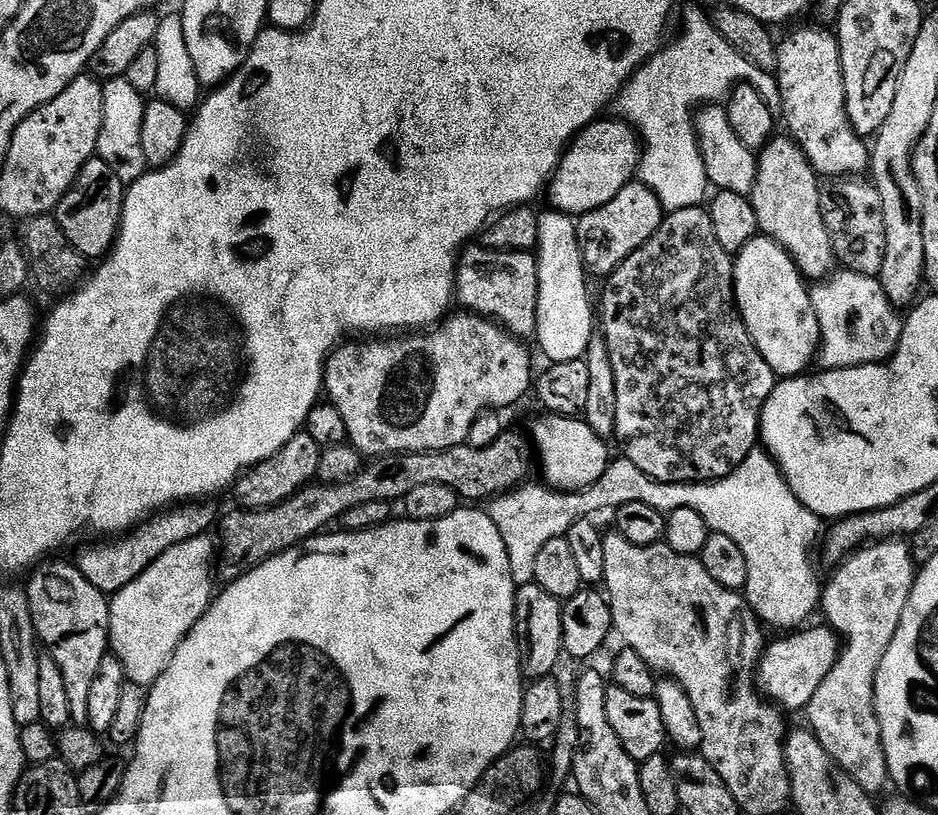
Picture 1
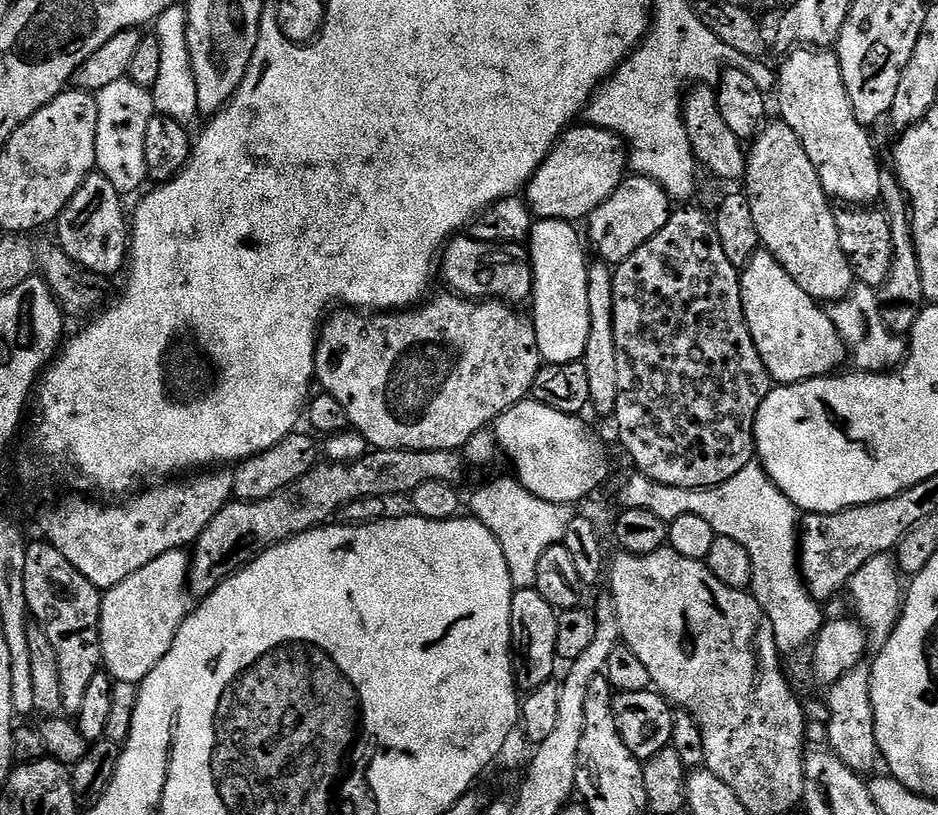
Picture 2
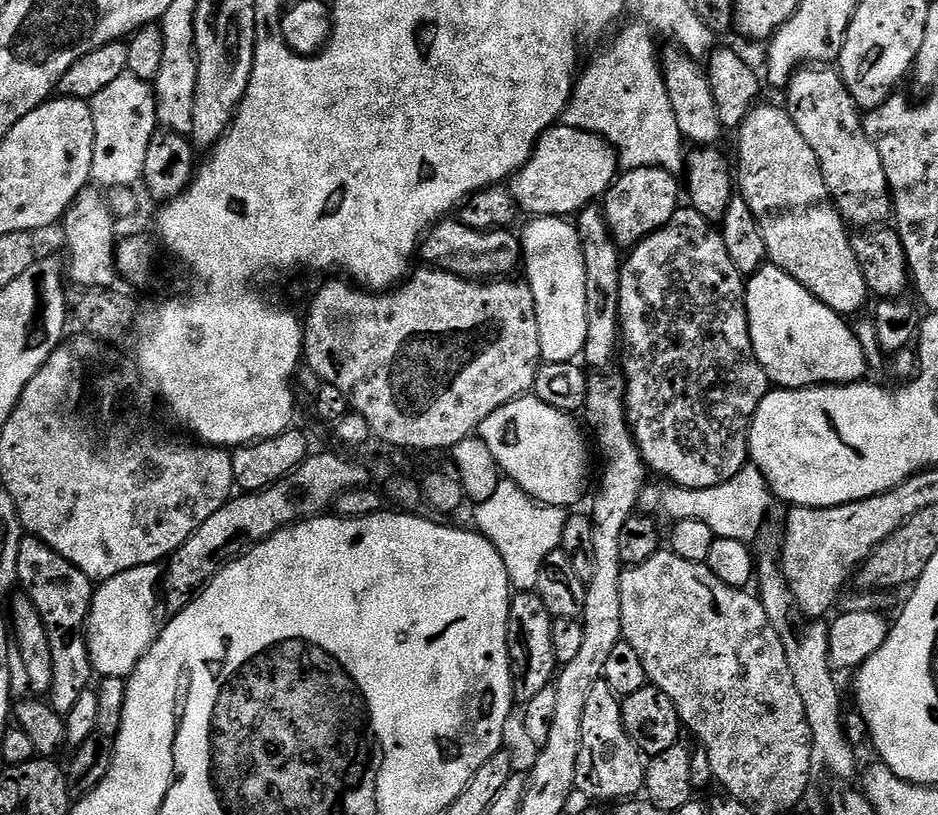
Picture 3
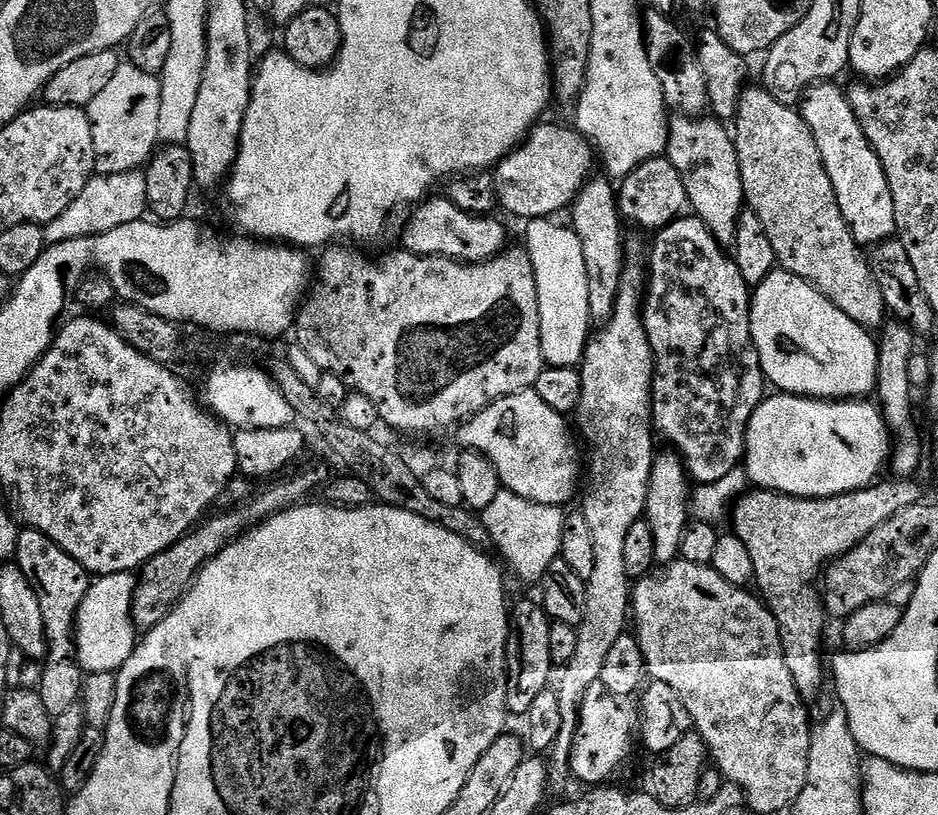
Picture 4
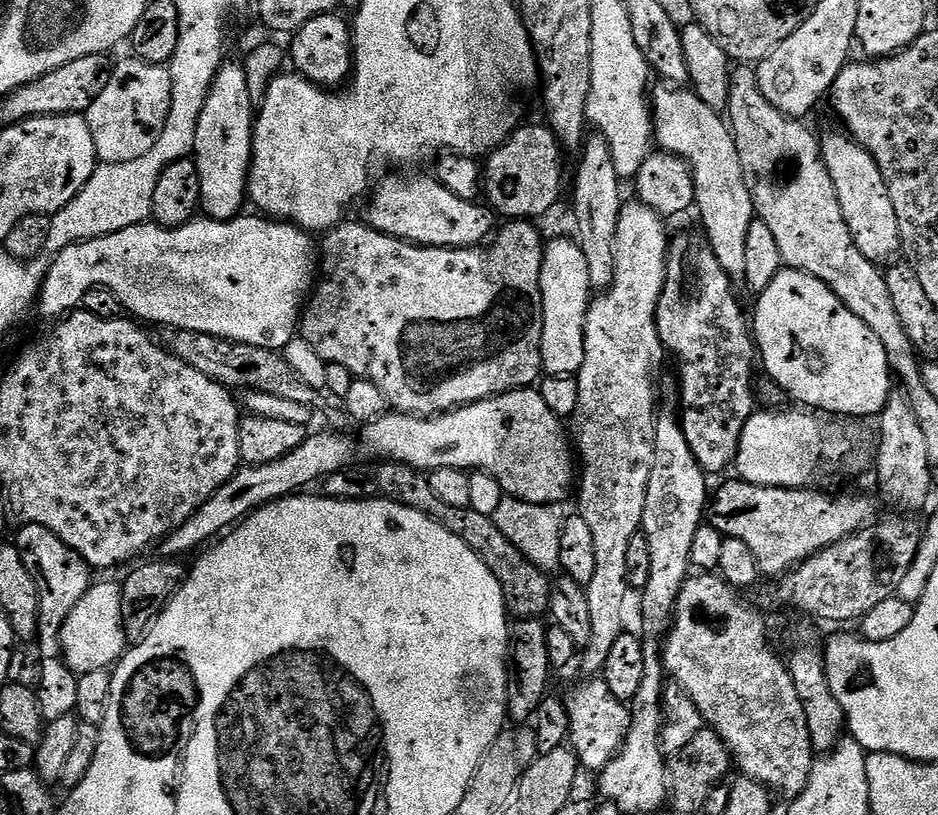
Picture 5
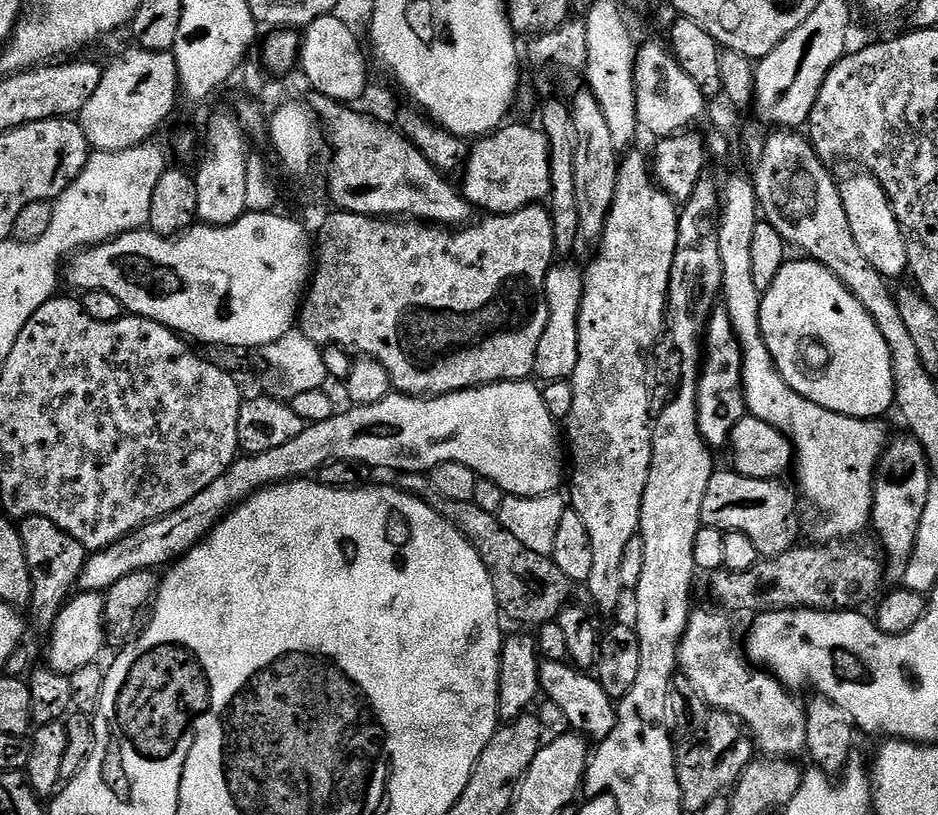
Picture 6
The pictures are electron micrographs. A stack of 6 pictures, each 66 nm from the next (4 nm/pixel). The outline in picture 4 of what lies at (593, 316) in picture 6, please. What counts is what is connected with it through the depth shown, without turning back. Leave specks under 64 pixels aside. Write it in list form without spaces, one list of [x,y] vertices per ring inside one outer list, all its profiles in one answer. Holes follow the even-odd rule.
[[[629,239],[626,244],[626,263],[622,282],[618,290],[616,305],[612,316],[599,329],[600,333],[589,339],[588,347],[584,349],[584,359],[579,365],[580,377],[582,378],[582,398],[578,402],[574,413],[574,428],[586,449],[586,484],[588,489],[584,492],[584,505],[582,511],[586,522],[590,525],[590,535],[594,538],[594,574],[590,574],[587,580],[586,610],[582,622],[578,625],[578,650],[574,650],[574,658],[563,665],[560,676],[560,684],[555,685],[558,694],[558,707],[562,713],[562,734],[558,734],[558,742],[554,742],[550,753],[548,764],[548,783],[553,793],[560,792],[570,781],[570,765],[572,763],[572,747],[576,737],[576,727],[580,717],[580,707],[586,698],[586,690],[594,686],[594,682],[600,680],[602,666],[609,656],[614,642],[625,635],[627,626],[630,624],[630,601],[632,588],[630,579],[626,574],[625,539],[626,532],[644,516],[644,507],[648,497],[648,483],[652,473],[652,436],[654,437],[654,425],[652,423],[652,374],[654,361],[652,359],[652,347],[646,338],[644,329],[644,313],[642,305],[646,291],[646,264],[642,257],[646,248],[636,240]]]

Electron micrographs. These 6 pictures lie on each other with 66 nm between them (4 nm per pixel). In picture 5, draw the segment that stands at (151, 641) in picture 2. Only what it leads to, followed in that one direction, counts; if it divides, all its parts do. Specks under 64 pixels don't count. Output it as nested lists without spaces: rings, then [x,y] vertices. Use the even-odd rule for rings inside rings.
[[[93,583],[86,590],[82,602],[70,610],[66,622],[62,626],[62,634],[58,637],[58,644],[64,651],[63,663],[75,672],[77,677],[90,674],[90,670],[111,669],[126,651],[126,637],[124,635],[124,619],[122,618],[121,585]]]

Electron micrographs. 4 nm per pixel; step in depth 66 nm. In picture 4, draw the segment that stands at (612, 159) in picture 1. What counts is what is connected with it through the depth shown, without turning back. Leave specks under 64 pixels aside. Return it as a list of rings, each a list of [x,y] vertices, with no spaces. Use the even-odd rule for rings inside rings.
[[[537,123],[536,127],[528,133],[522,144],[519,144],[509,156],[504,157],[494,169],[491,187],[494,189],[496,199],[501,209],[505,208],[512,216],[521,216],[524,222],[543,220],[555,217],[555,212],[560,212],[569,207],[576,195],[584,189],[593,175],[592,160],[594,164],[594,148],[590,141],[575,127],[563,128],[560,124]]]

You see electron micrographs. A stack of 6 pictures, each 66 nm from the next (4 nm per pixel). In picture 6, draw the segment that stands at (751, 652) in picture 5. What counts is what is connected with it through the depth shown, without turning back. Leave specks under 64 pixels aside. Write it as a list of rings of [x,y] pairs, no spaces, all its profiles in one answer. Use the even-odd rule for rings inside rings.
[[[697,607],[688,617],[688,629],[680,644],[683,675],[707,700],[709,709],[739,720],[755,747],[765,752],[761,752],[765,757],[777,760],[796,758],[808,747],[805,705],[799,704],[792,697],[795,695],[771,672],[753,666],[747,655],[736,649],[736,632],[728,621],[731,619],[723,611],[712,608]]]

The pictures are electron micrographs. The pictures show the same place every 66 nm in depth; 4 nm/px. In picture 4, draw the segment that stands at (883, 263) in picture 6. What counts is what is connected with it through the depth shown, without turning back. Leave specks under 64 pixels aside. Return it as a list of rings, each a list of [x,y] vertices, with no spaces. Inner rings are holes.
[[[836,82],[813,84],[799,101],[798,111],[806,126],[810,126],[810,134],[814,134],[814,142],[818,142],[818,154],[822,154],[826,174],[830,174],[830,186],[834,186],[834,198],[838,198],[838,210],[842,210],[842,218],[851,230],[852,237],[861,246],[875,246],[881,244],[883,240],[891,240],[896,236],[894,198],[890,194],[890,182],[886,182],[886,170],[878,154],[870,146],[850,106],[848,93],[838,85],[839,83]]]

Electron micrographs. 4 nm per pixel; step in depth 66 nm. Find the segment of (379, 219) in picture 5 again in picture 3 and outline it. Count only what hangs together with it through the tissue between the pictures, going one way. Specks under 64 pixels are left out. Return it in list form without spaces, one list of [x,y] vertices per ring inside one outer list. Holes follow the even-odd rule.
[[[445,218],[433,224],[426,239],[418,249],[418,256],[425,265],[441,268],[467,280],[487,282],[497,278],[508,278],[522,264],[522,240],[515,231],[479,232],[466,226],[459,218]]]

